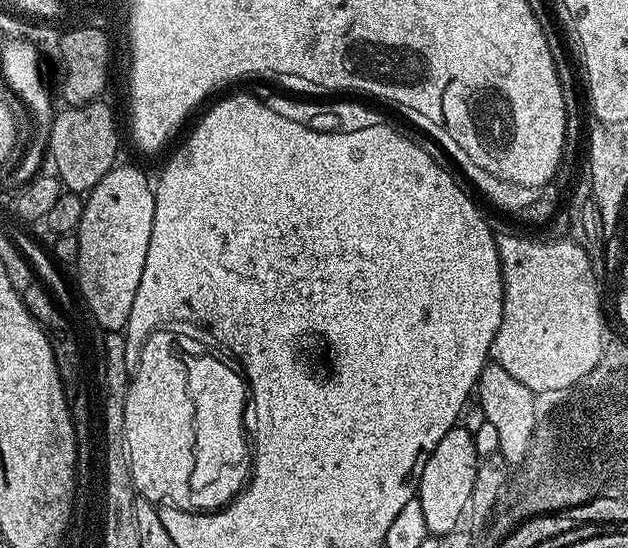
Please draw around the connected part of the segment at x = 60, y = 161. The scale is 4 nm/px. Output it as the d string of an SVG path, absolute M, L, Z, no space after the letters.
M93 100L80 107L59 110L52 122L48 153L53 159L55 174L61 184L72 193L86 193L92 189L115 164L118 133L111 109L101 100Z

